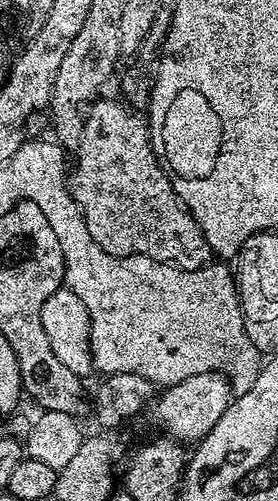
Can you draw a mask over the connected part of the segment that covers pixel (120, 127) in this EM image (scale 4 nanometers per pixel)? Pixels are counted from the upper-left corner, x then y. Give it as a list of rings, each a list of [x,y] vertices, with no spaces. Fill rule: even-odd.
[[[100,98],[95,101],[87,109],[84,117],[84,127],[80,129],[80,138],[75,145],[76,151],[76,169],[71,169],[70,172],[70,191],[74,202],[82,210],[82,218],[86,218],[86,230],[90,230],[90,238],[94,238],[94,242],[98,242],[98,246],[102,246],[102,250],[106,250],[115,256],[148,256],[152,260],[163,260],[181,268],[187,272],[193,272],[199,268],[205,267],[213,259],[210,246],[206,242],[206,238],[202,234],[202,230],[198,226],[198,222],[194,222],[194,218],[185,208],[184,203],[178,198],[178,194],[172,185],[172,177],[165,172],[163,166],[160,164],[160,159],[154,154],[152,149],[152,139],[148,133],[148,122],[143,115],[140,116],[135,107],[129,106],[123,99],[104,100]]]

